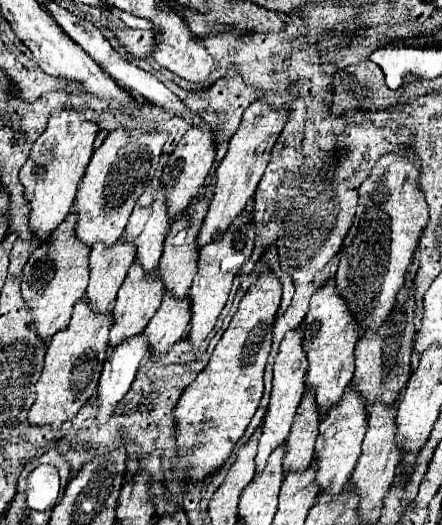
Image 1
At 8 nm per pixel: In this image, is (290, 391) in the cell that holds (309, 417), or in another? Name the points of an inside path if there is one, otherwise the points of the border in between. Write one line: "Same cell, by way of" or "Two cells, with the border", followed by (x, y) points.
Two cells, with the border (286, 443), (286, 437), (289, 437), (294, 417), (297, 415), (298, 405), (301, 403), (302, 397), (307, 390)

